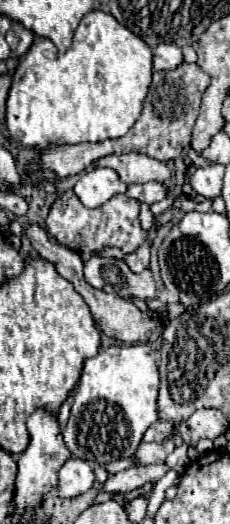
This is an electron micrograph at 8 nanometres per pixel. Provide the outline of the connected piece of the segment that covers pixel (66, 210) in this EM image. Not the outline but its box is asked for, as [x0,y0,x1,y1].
[45,190,147,254]

